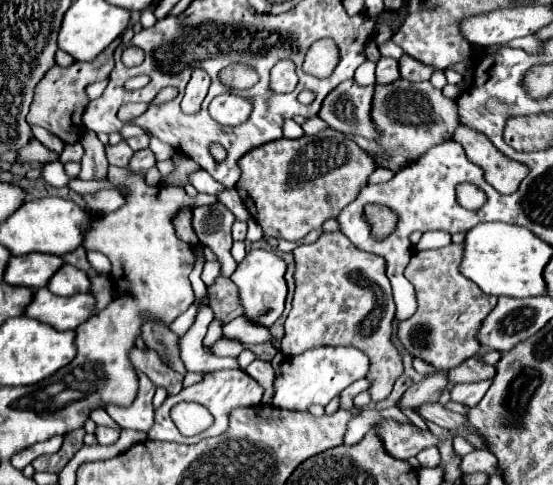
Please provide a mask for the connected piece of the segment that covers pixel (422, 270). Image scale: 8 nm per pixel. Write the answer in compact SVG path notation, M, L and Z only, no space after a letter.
M462 245L418 251L406 267L406 279L416 289L418 309L408 321L398 323L398 341L412 359L422 359L436 371L450 371L478 353L476 331L480 321L496 307L496 297L488 297L478 285L460 275Z

